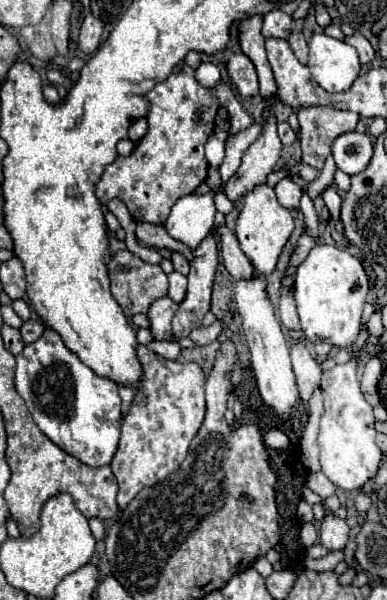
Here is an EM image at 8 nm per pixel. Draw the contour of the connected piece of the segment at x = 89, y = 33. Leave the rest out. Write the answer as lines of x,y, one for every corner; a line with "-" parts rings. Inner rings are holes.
86,16
80,28
80,40
78,40
78,48
84,54
94,54
102,42
102,22
94,16

